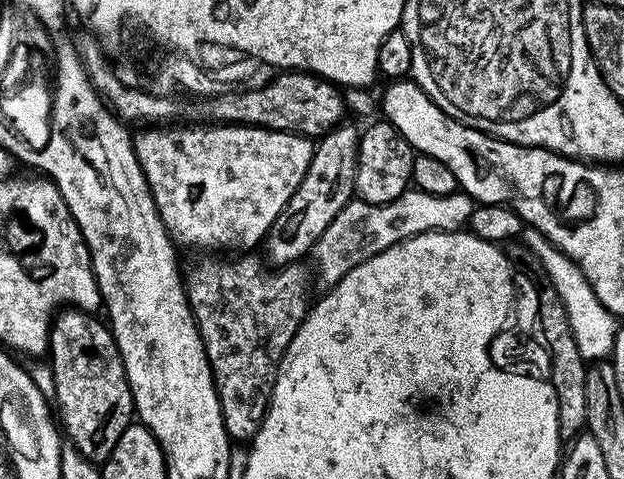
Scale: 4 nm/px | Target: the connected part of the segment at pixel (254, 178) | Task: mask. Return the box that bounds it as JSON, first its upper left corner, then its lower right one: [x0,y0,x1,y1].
[134,124,315,252]

